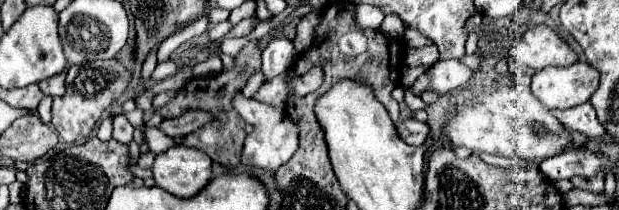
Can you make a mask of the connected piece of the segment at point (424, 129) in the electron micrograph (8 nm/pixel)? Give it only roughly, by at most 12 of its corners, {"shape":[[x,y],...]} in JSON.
{"shape":[[417,119],[397,125],[399,137],[413,147],[421,147],[429,127]]}

